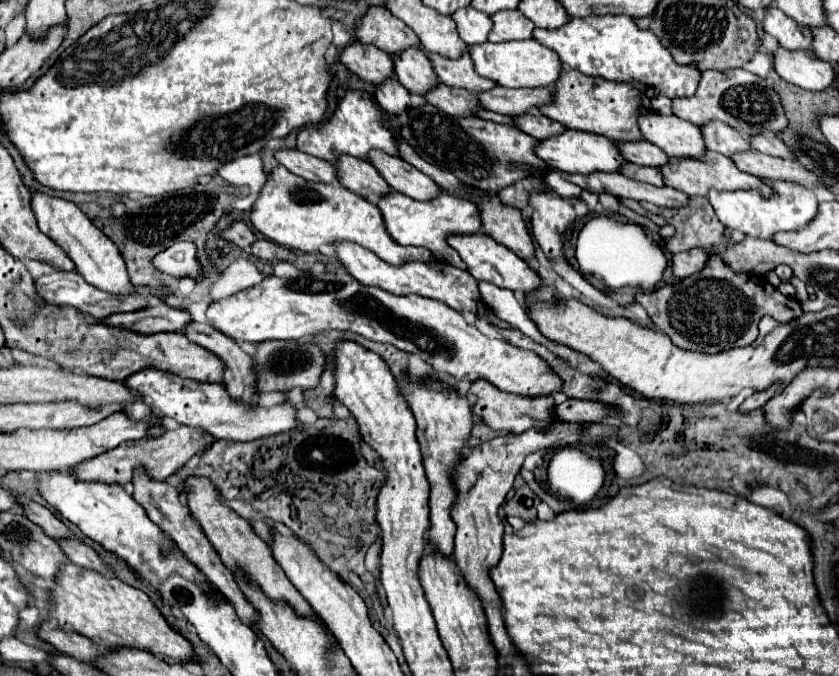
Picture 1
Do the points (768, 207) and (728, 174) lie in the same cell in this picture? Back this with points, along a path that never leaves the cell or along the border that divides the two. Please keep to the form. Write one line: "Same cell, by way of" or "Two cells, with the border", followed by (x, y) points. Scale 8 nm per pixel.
Two cells, with the border (707, 197), (707, 194), (712, 189), (720, 191), (757, 189), (762, 192), (765, 198), (771, 197), (772, 191), (770, 191), (770, 188), (762, 179)

